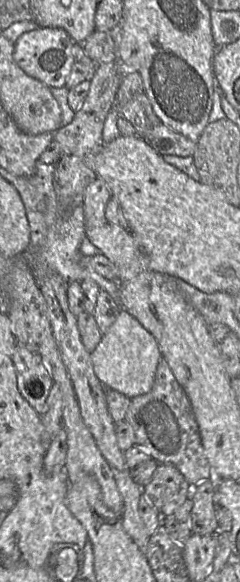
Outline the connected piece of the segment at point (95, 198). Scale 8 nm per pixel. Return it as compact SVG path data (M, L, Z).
M100 177L86 187L83 199L85 231L86 225L102 226L108 223L105 208L111 198L112 193L109 187Z

